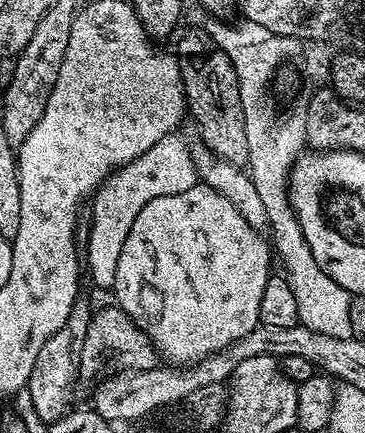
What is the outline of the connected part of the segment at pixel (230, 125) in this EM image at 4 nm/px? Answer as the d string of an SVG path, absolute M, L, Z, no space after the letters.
M197 32L187 33L178 42L175 52L181 66L187 110L191 120L193 116L197 123L200 143L229 164L248 165L251 153L245 129L245 111L239 98L239 78L235 66L231 66L231 58L227 58L227 54L216 47L208 35L200 36Z

